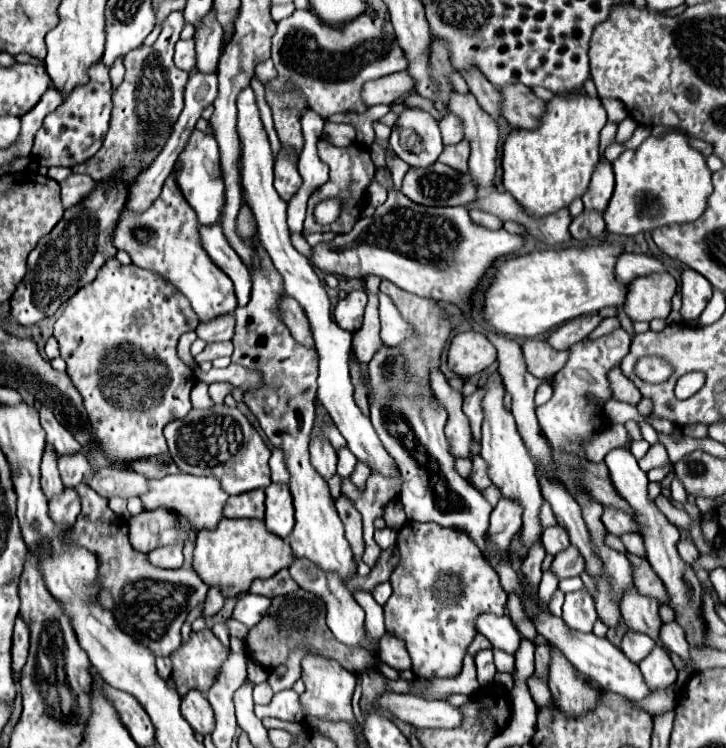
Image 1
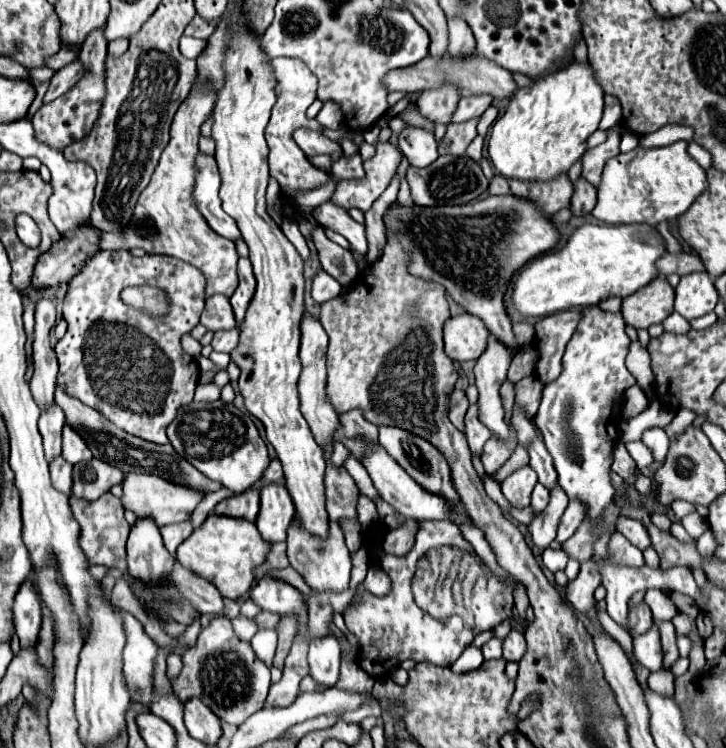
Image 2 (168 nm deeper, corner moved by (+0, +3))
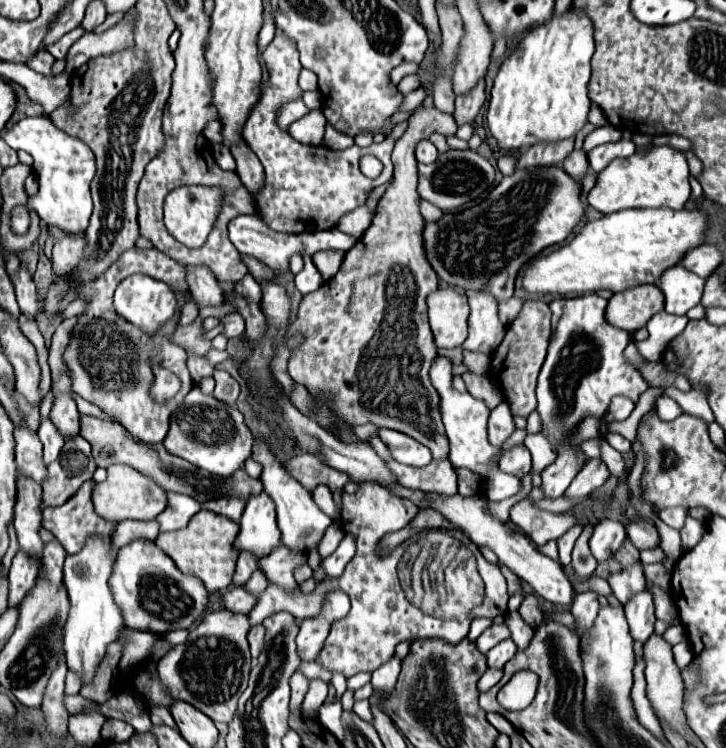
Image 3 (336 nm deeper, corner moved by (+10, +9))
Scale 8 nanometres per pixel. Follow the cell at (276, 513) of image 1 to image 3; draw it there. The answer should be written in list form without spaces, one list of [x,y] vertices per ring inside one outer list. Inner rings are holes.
[[[261,491],[259,495],[251,495],[247,507],[241,517],[241,531],[237,535],[235,547],[241,551],[253,551],[261,557],[269,555],[281,539],[277,521],[275,521],[275,507],[273,499]]]

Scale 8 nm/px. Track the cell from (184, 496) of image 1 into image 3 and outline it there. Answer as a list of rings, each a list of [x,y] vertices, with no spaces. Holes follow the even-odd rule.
[[[111,465],[107,469],[107,479],[103,483],[97,483],[93,489],[93,503],[97,515],[103,519],[119,523],[121,519],[155,519],[161,511],[167,507],[167,491],[153,483],[153,479],[147,479],[147,475],[137,473],[137,469],[129,465]]]

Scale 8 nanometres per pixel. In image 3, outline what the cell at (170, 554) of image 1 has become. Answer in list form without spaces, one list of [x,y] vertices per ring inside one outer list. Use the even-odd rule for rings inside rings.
[[[169,493],[169,505],[167,509],[157,515],[157,523],[159,523],[159,531],[177,531],[183,529],[189,519],[201,509],[201,503],[195,501],[189,495],[179,495],[179,493]]]

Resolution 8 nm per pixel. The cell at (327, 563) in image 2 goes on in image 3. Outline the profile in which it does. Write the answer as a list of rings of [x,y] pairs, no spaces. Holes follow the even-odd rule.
[[[255,443],[253,447],[253,459],[259,461],[263,465],[263,473],[261,473],[261,483],[263,483],[263,491],[275,501],[277,505],[277,525],[281,529],[281,545],[293,549],[293,551],[303,551],[303,549],[317,549],[327,527],[333,523],[319,507],[317,503],[313,503],[311,493],[299,483],[295,481],[273,457],[273,453],[261,445]]]

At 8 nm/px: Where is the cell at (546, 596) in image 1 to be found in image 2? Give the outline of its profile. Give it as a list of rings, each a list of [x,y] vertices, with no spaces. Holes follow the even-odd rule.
[[[547,547],[547,549],[543,551],[543,563],[545,563],[545,567],[547,567],[551,573],[555,573],[555,571],[563,571],[565,565],[567,565],[567,559],[569,559],[567,553],[563,553],[561,549],[555,551],[555,549]]]

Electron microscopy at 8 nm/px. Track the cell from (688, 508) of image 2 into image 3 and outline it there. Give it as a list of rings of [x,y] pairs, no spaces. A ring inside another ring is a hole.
[[[667,507],[667,509],[661,509],[657,515],[669,527],[681,529],[683,523],[685,523],[685,519],[687,519],[687,509],[685,507]]]

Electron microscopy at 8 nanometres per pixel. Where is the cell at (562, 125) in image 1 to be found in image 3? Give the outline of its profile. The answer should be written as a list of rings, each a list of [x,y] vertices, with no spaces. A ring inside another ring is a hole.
[[[569,9],[563,17],[553,15],[553,19],[541,27],[531,29],[519,43],[517,51],[509,55],[491,89],[491,101],[487,109],[489,133],[495,139],[499,153],[525,151],[537,143],[557,143],[569,137],[575,137],[585,125],[591,109],[589,99],[589,81],[591,81],[591,55],[595,51],[593,43],[593,23],[587,15]]]

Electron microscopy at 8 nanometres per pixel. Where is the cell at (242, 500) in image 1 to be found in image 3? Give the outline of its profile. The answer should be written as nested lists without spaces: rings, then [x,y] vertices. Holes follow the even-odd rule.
[[[223,497],[223,499],[205,501],[201,507],[203,509],[209,509],[213,513],[225,515],[225,517],[229,517],[233,521],[239,521],[241,515],[243,515],[243,509],[245,509],[245,501],[239,499],[239,497]]]

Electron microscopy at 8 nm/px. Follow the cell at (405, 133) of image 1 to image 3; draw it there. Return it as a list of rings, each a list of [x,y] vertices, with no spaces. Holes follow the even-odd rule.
[[[421,139],[421,141],[417,143],[417,147],[415,147],[415,157],[417,157],[419,163],[433,163],[433,161],[437,159],[437,155],[439,155],[439,151],[437,151],[435,145],[433,145],[431,141],[427,141],[427,139]]]

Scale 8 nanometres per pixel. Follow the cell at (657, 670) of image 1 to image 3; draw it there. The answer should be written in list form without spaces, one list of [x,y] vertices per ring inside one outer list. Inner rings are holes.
[[[645,589],[643,593],[635,595],[627,605],[625,605],[625,615],[629,621],[629,633],[635,641],[645,643],[655,625],[655,613],[653,613],[653,599],[651,593]]]

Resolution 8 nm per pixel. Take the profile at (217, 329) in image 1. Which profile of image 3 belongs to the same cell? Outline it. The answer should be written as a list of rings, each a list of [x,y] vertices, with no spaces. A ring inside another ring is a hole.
[[[187,267],[187,283],[193,295],[193,301],[199,309],[209,305],[223,305],[223,289],[219,287],[217,279],[209,275],[207,267]]]

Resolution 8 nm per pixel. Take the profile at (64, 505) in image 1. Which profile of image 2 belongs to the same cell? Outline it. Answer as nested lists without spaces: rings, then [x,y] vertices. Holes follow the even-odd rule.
[[[57,455],[51,463],[51,481],[59,491],[65,491],[71,495],[71,471],[73,465],[65,461],[61,455]]]

